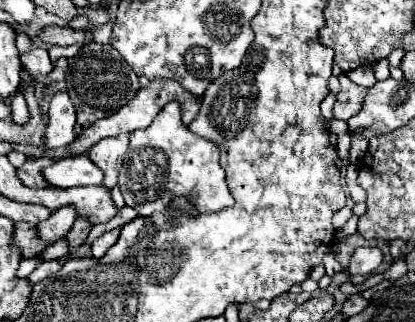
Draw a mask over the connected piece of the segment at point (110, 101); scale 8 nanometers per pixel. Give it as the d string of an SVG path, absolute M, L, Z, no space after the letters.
M92 42L80 48L80 52L74 58L70 58L68 64L70 66L66 70L66 90L70 92L70 98L74 100L76 114L78 114L78 120L74 126L76 134L80 134L86 126L106 116L108 110L96 108L96 106L124 106L140 88L138 76L134 74L134 70L122 60L122 56L118 56L118 52L114 52L110 44Z

